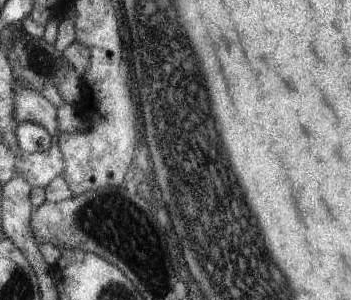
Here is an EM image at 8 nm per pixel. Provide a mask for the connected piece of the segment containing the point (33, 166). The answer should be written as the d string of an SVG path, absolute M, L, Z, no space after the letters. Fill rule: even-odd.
M58 144L41 153L17 155L17 176L25 174L33 187L48 186L56 175L64 177L66 166Z

